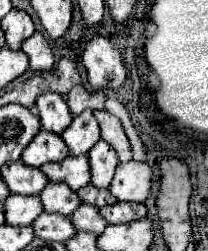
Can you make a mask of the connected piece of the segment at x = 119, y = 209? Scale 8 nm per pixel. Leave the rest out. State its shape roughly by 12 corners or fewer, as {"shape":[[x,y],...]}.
{"shape":[[114,203],[100,209],[108,223],[146,217],[144,203]]}

